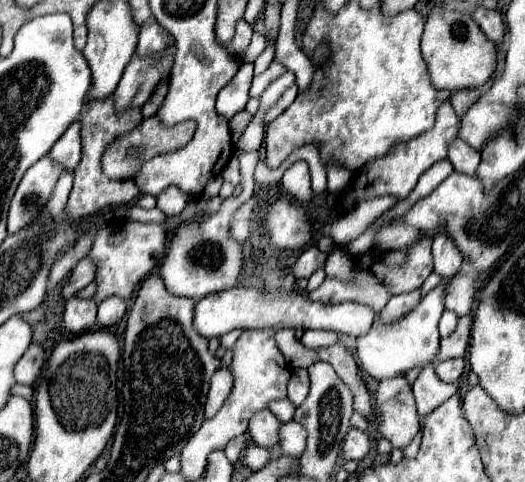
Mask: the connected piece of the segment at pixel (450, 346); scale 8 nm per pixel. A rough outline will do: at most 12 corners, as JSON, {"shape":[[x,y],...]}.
{"shape":[[470,317],[440,341],[436,363],[462,357],[470,337]]}

